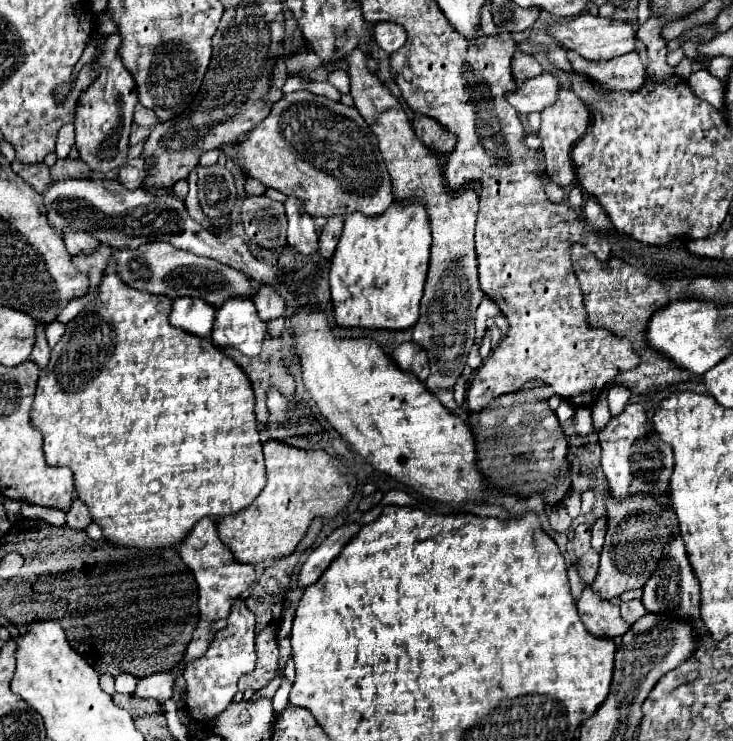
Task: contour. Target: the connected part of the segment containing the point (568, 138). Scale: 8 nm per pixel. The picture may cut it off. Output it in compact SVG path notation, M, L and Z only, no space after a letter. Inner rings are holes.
M559 88L559 96L551 108L545 108L541 112L541 130L539 138L543 142L543 152L545 152L545 166L549 176L559 184L567 186L575 178L573 162L571 162L571 148L573 144L587 132L589 126L589 110L587 106L579 100L579 96L567 88Z

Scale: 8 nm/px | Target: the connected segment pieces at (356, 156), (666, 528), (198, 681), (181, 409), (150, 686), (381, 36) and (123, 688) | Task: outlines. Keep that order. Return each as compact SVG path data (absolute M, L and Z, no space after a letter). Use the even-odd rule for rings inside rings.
M307 90L285 94L271 106L271 114L257 128L253 128L245 140L223 144L219 150L231 158L237 168L247 168L247 178L255 178L267 188L275 188L287 196L301 198L311 216L327 218L335 214L347 216L351 212L377 216L393 202L389 172L377 148L375 134L371 128L367 128L367 122L363 116L359 116L357 108L329 100L327 96L311 94Z
M611 492L605 496L607 510L607 536L601 550L601 566L593 590L603 598L611 600L627 590L643 588L651 572L655 572L663 548L675 538L679 520L671 506L661 506L655 496L633 496L631 500L611 500Z
M239 598L231 606L231 612L227 616L227 628L219 630L215 634L215 640L211 640L207 652L199 660L191 660L191 664L185 666L183 678L187 682L185 688L185 710L195 722L209 724L219 716L237 694L237 680L241 674L247 674L255 668L255 616L247 610L245 602Z
M109 258L107 268L95 296L95 310L83 312L67 322L67 330L57 346L51 350L51 360L47 368L41 370L37 394L31 410L31 422L43 432L43 450L49 466L69 466L75 474L77 496L87 504L95 524L103 528L109 542L119 546L139 546L139 548L163 548L173 546L183 540L189 528L203 516L227 516L235 514L251 504L255 496L265 488L265 464L261 452L261 438L255 420L255 394L245 372L207 338L183 332L169 324L171 304L169 296L151 296L149 292L139 292L121 282L117 274L117 264Z
M171 672L151 674L151 676L145 676L145 678L139 678L133 696L141 698L141 700L153 698L157 702L163 702L173 694L173 678L175 676Z
M377 22L373 26L373 36L379 48L383 48L387 54L393 54L395 50L399 50L407 38L405 30L393 22Z
M123 672L123 674L119 674L115 678L115 690L117 692L129 694L129 692L133 692L133 686L135 686L135 678L131 674L127 674L127 672Z

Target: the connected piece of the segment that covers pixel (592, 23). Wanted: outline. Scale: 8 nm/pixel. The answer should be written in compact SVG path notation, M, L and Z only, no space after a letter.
M581 12L569 24L555 24L551 28L551 34L557 38L557 42L561 46L575 50L579 56L583 56L587 60L611 60L611 58L617 58L621 54L633 52L635 50L635 42L637 42L633 22L609 20L609 18L593 16L589 12Z

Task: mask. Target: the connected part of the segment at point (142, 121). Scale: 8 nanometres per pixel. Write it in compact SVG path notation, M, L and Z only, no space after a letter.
M137 104L135 106L135 124L137 126L155 126L155 124L159 124L159 118L149 108Z

